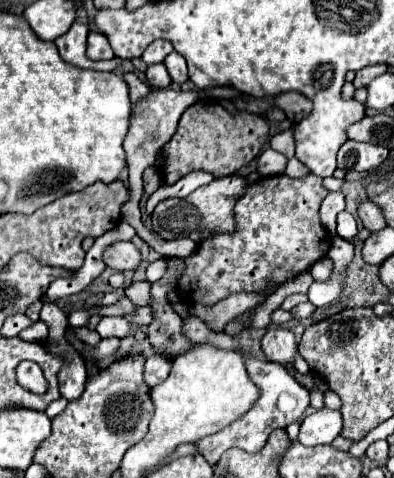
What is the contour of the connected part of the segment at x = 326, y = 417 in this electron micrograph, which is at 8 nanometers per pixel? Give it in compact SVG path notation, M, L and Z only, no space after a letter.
M317 410L315 414L307 416L301 422L299 430L299 442L305 446L317 446L317 444L331 444L341 434L341 412L337 410Z

